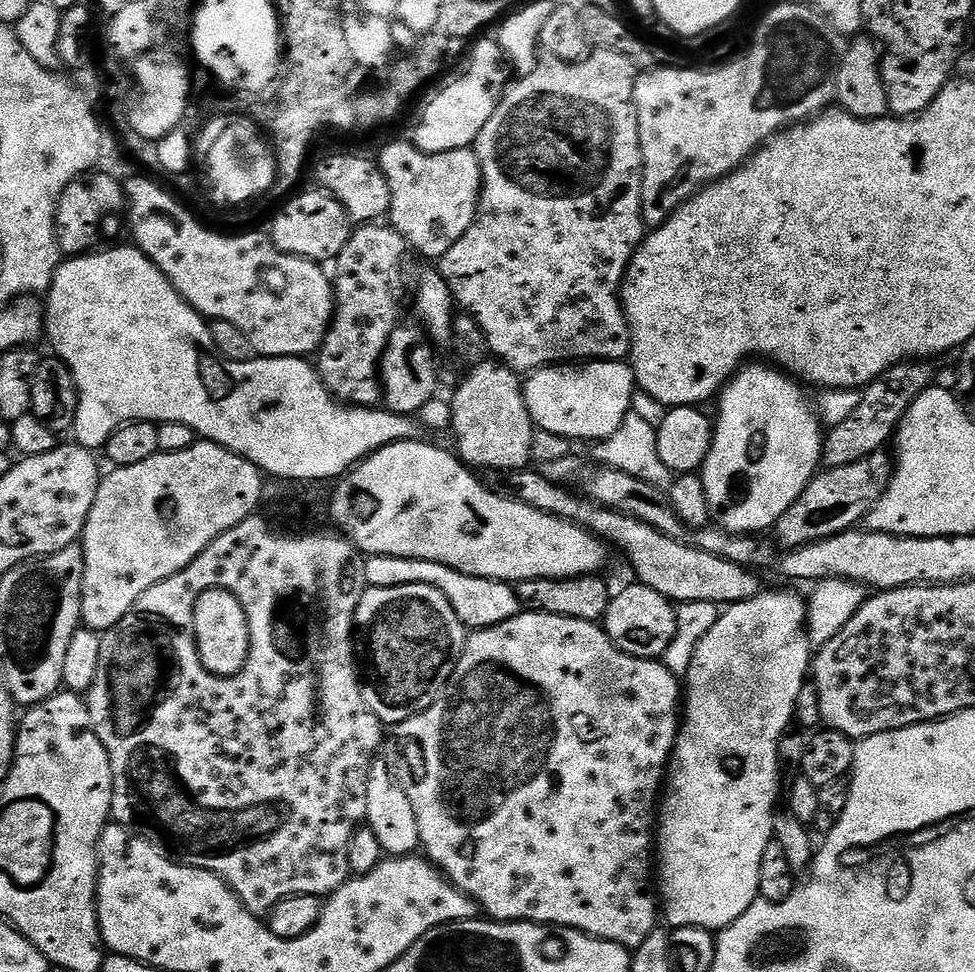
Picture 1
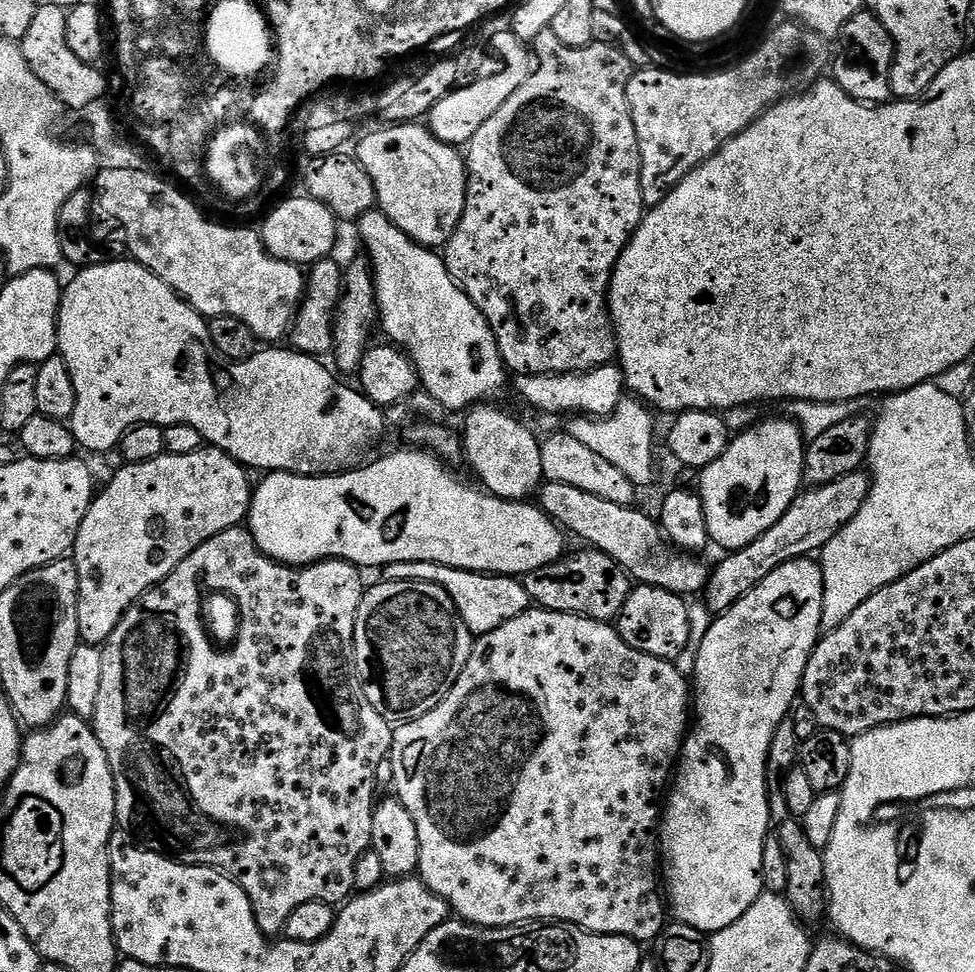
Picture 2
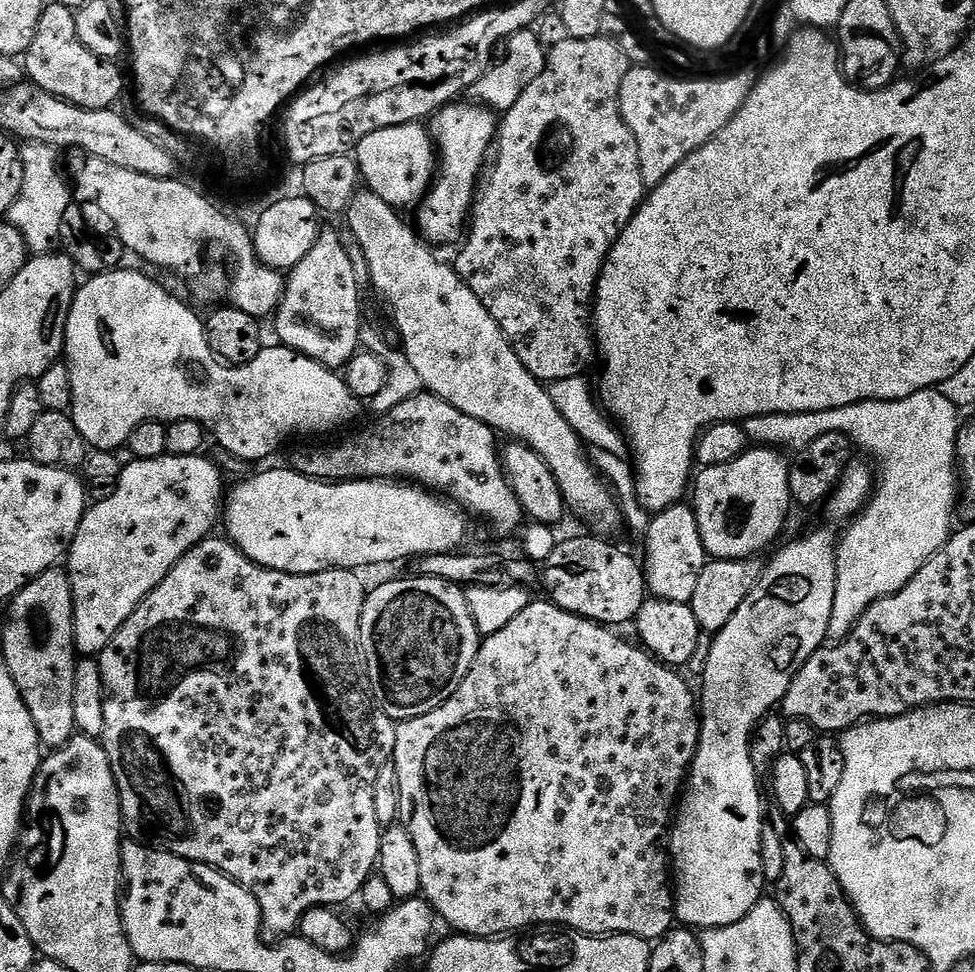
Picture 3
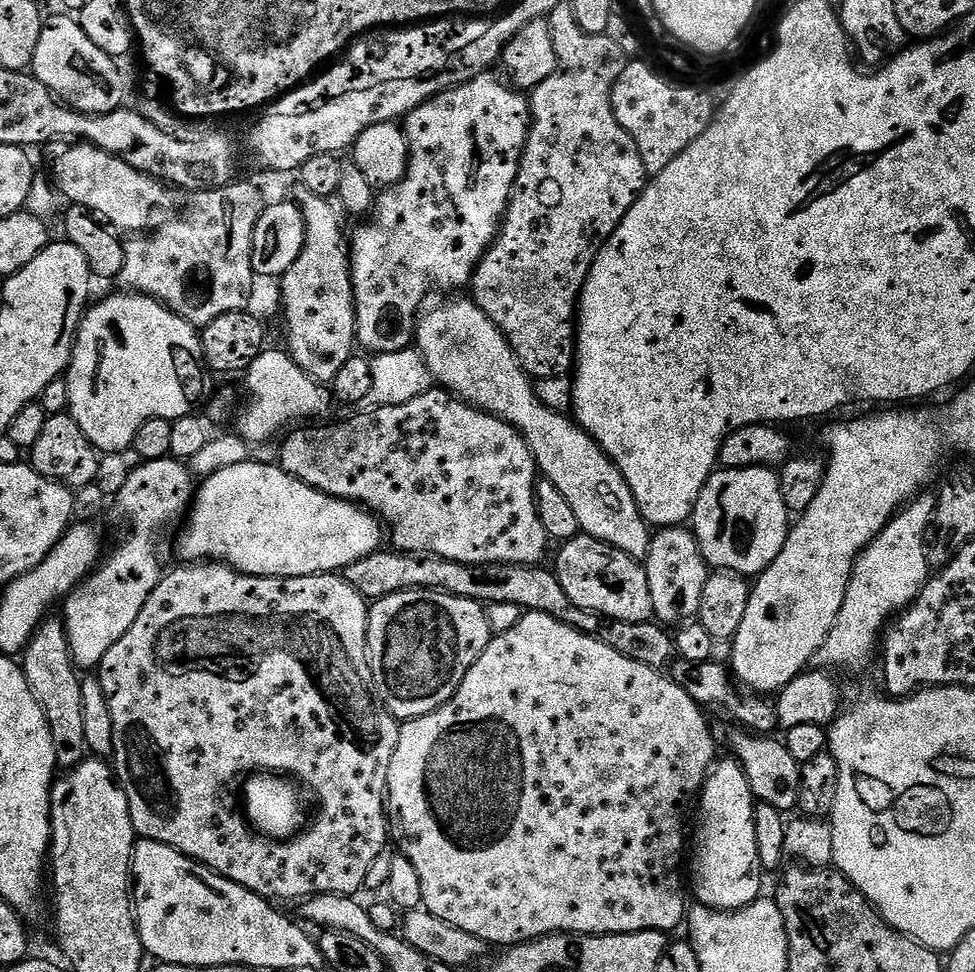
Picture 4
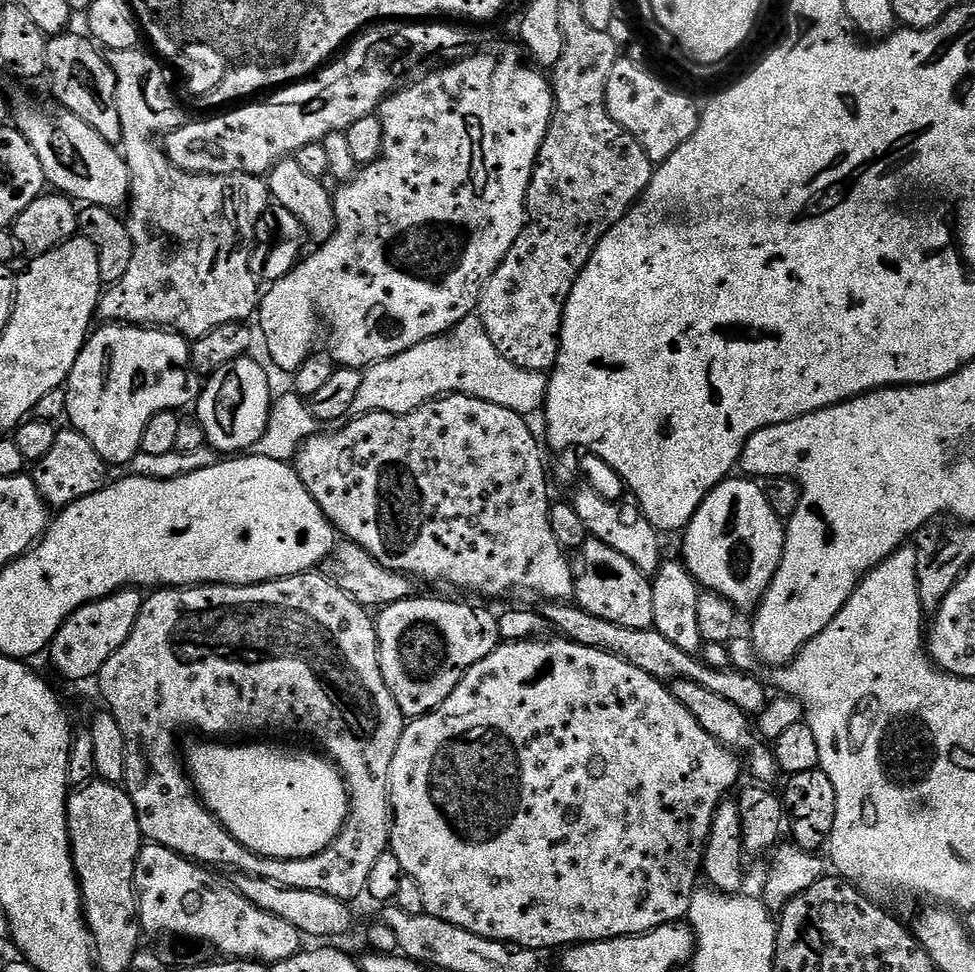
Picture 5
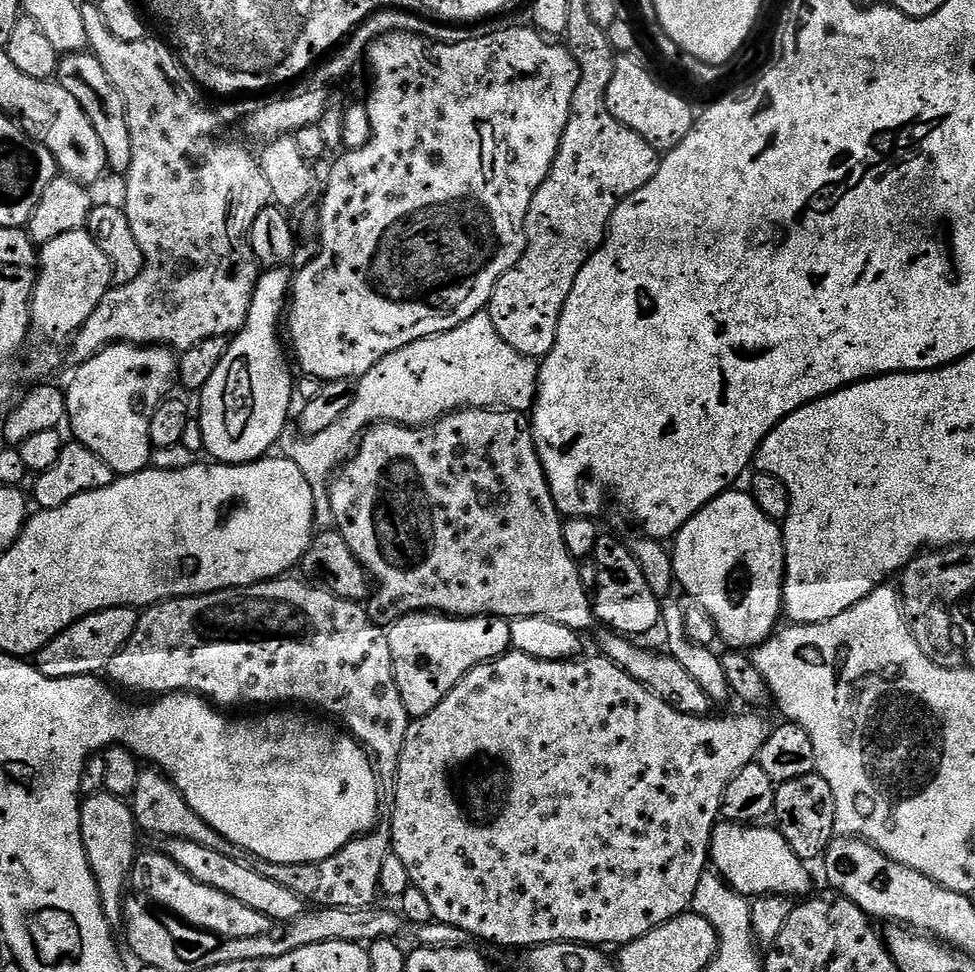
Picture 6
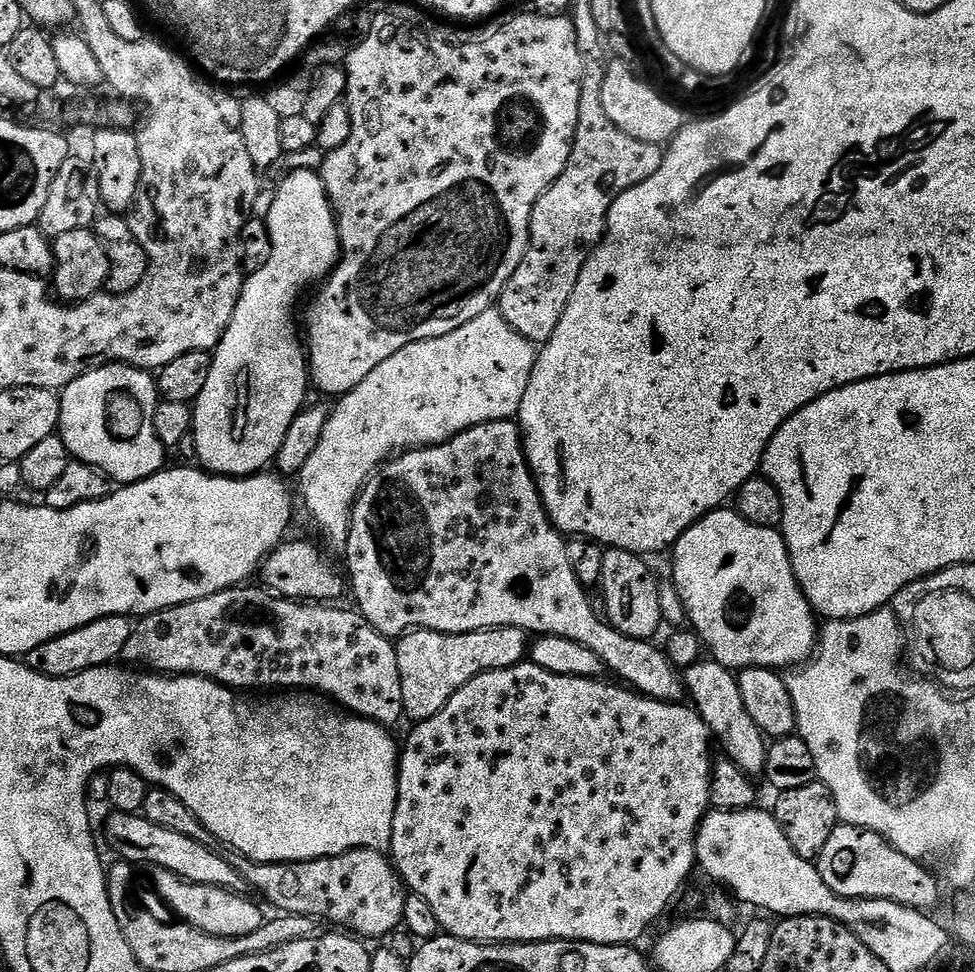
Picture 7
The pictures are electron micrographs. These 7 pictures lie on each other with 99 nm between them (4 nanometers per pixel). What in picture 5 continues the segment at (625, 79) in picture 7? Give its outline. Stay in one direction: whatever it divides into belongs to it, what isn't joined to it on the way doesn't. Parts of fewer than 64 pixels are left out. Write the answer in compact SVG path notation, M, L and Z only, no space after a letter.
M629 58L620 59L614 70L610 70L610 82L606 82L604 97L610 118L638 141L656 166L670 158L670 154L691 138L700 125L700 115L693 112L688 100L672 96L667 89L660 88L651 77L644 76L641 66Z

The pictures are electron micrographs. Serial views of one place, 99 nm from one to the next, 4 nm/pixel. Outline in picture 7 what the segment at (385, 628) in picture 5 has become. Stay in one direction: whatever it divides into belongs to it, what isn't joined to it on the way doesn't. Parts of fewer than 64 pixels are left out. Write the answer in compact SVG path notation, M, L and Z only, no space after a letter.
M422 628L419 630L413 630L397 639L395 641L396 645L396 653L398 654L398 668L400 670L400 677L402 678L402 696L404 698L404 710L405 713L410 717L413 716L413 721L419 722L421 720L429 720L431 716L434 714L438 714L438 710L442 710L446 706L446 702L454 695L458 694L458 690L462 690L462 686L466 686L466 682L470 682L476 677L478 674L482 674L483 672L489 672L490 670L498 670L499 668L509 668L510 666L514 666L515 664L521 663L529 655L530 652L530 636L529 633L525 632L522 628L487 628L486 630L478 630L477 632L463 632L462 634L450 634L449 632L431 632L428 628Z

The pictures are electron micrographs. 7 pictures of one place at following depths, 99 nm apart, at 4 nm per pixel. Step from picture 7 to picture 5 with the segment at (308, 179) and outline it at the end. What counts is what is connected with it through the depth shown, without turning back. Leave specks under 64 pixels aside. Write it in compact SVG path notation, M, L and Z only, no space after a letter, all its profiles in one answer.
M252 356L240 357L234 362L216 371L205 381L205 388L198 400L198 418L207 440L207 445L225 455L240 454L255 447L255 444L265 433L269 422L274 394L270 392L270 384L265 370L253 359Z

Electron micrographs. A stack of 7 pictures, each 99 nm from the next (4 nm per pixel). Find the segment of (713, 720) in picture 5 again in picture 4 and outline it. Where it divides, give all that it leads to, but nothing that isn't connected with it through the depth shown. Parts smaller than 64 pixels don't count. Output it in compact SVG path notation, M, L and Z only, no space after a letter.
M736 726L733 732L725 734L724 740L733 752L729 753L746 774L753 797L759 803L774 806L774 810L785 814L791 813L791 808L795 809L799 805L801 764L793 758L790 750L786 750L783 739L773 738L771 735L758 736L751 730Z

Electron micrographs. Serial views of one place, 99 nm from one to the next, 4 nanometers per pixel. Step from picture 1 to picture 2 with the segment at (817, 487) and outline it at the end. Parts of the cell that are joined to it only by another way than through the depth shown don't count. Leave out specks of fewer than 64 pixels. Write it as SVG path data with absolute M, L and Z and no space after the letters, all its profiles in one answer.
M861 470L846 474L846 478L838 478L838 482L833 484L801 491L790 510L786 510L786 514L782 514L782 518L778 518L766 534L754 538L754 542L744 548L729 551L725 560L717 562L716 568L714 564L708 574L708 587L702 593L703 603L709 611L712 614L728 612L742 597L750 594L762 578L774 574L778 566L819 553L826 542L830 542L830 538L834 538L834 534L838 534L838 530L842 530L842 526L846 526L858 510L862 510L862 502L866 502L868 497L869 483L869 473Z

